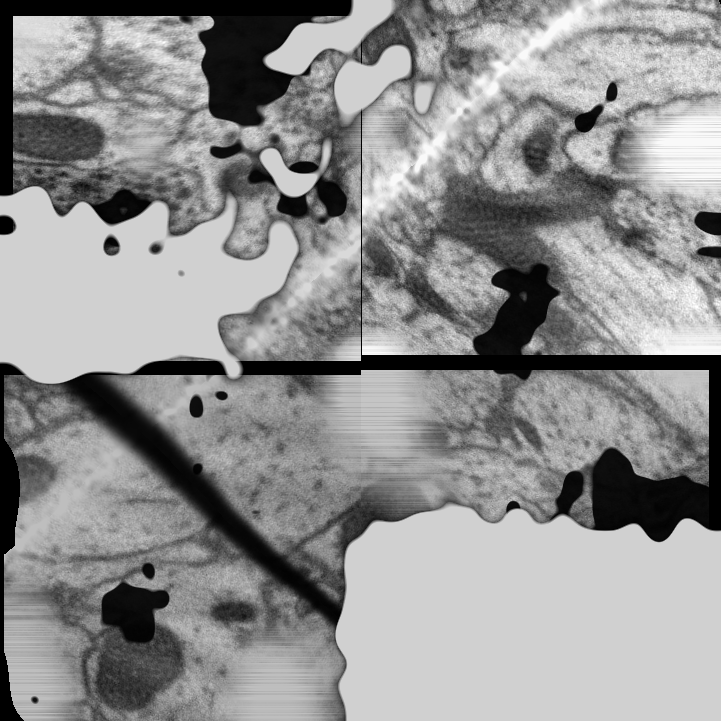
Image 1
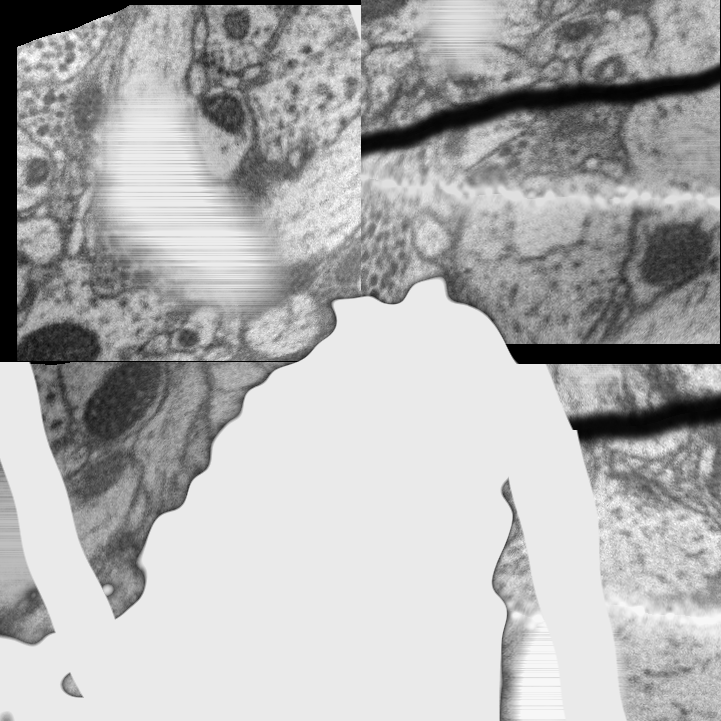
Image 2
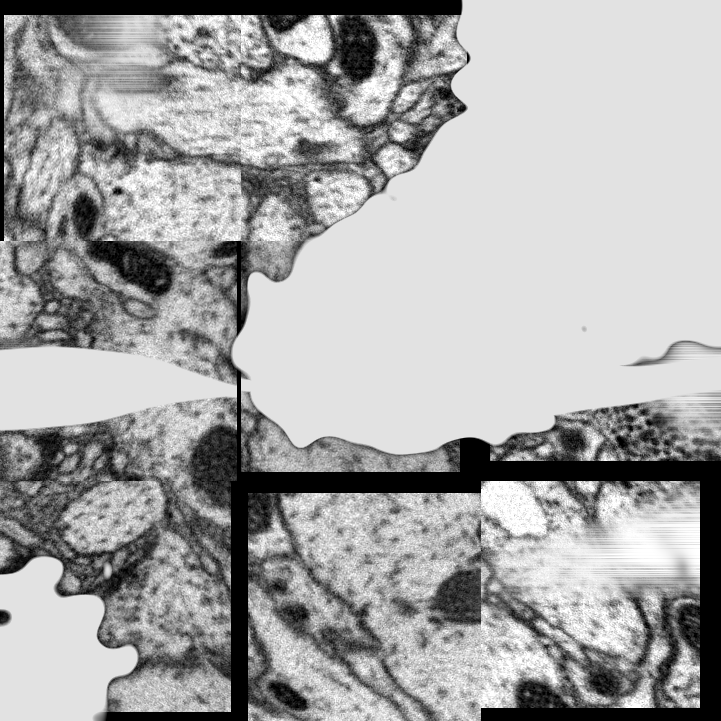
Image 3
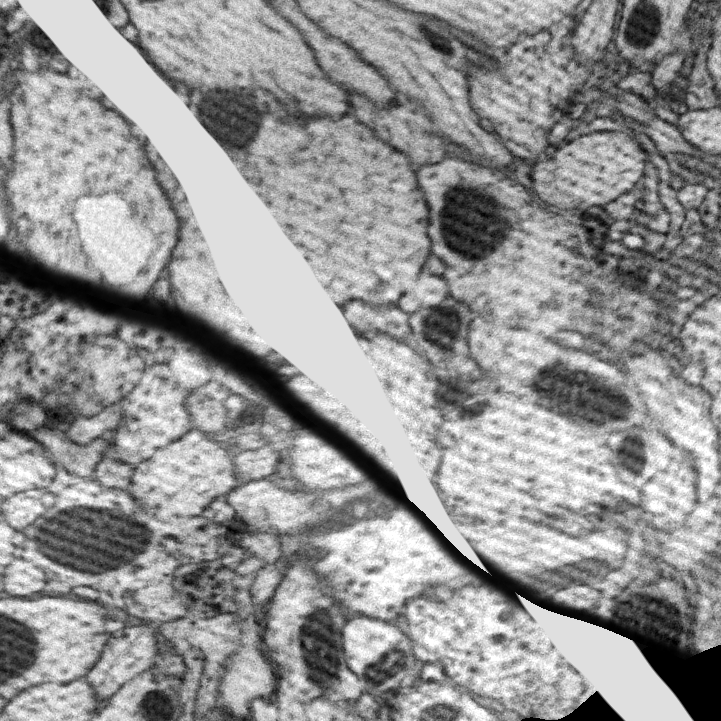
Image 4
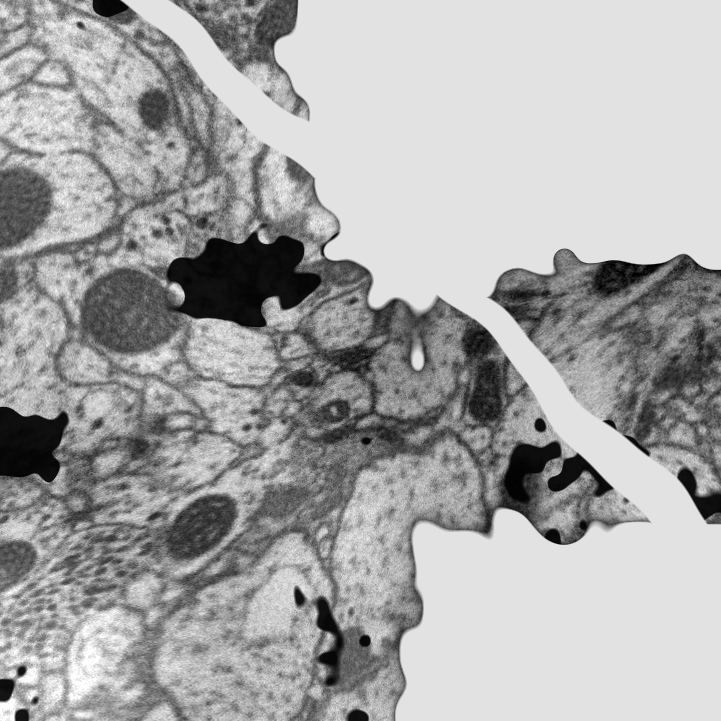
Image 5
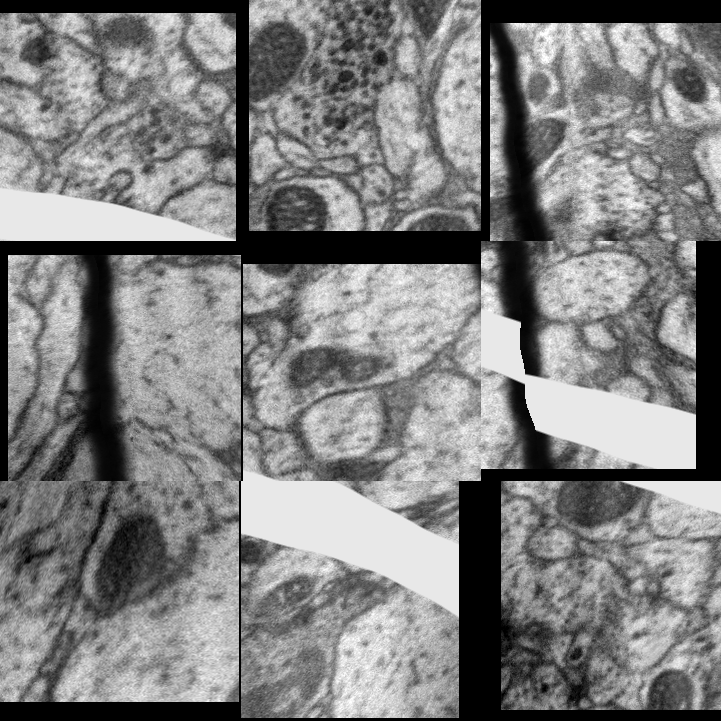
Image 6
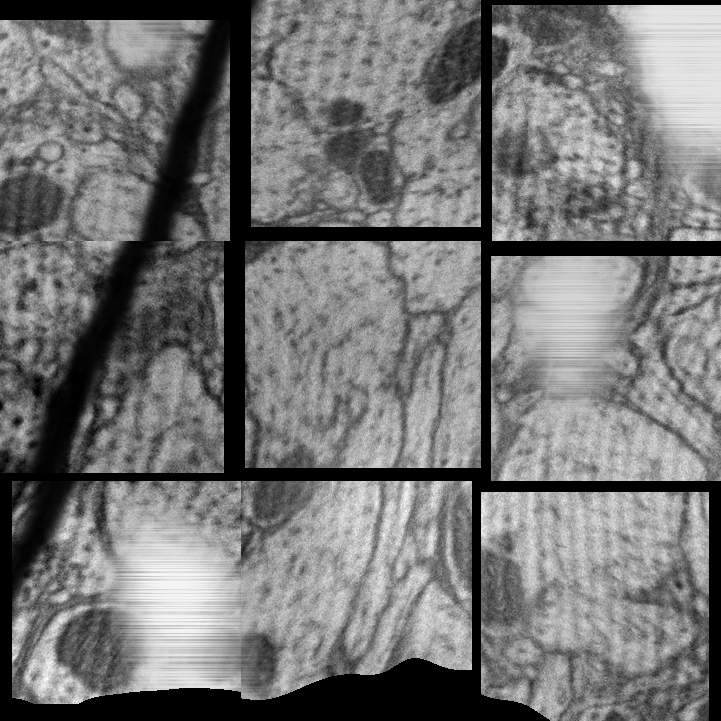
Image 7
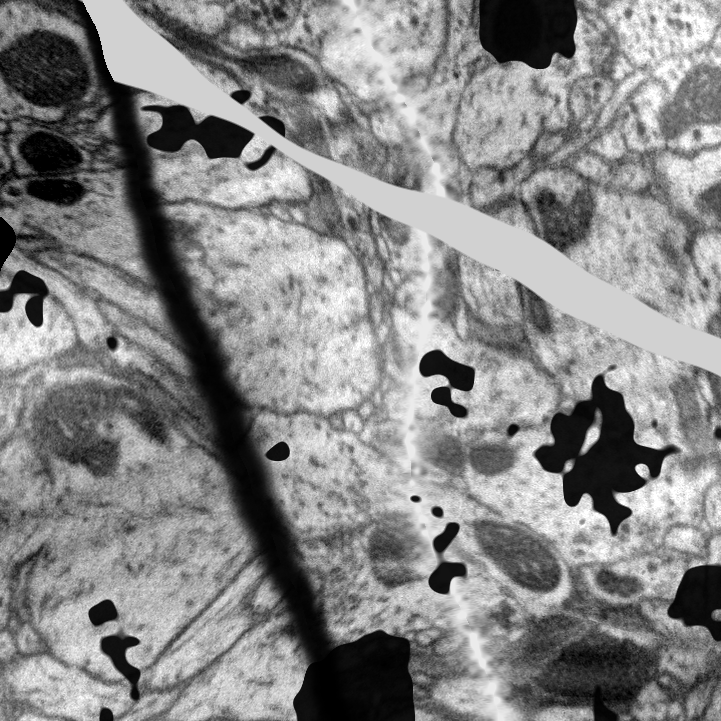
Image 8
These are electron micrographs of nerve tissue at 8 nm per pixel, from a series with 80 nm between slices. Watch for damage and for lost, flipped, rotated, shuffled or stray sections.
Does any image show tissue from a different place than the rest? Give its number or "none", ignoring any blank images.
none

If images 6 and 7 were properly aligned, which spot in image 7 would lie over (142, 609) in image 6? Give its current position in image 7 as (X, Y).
(301, 525)

